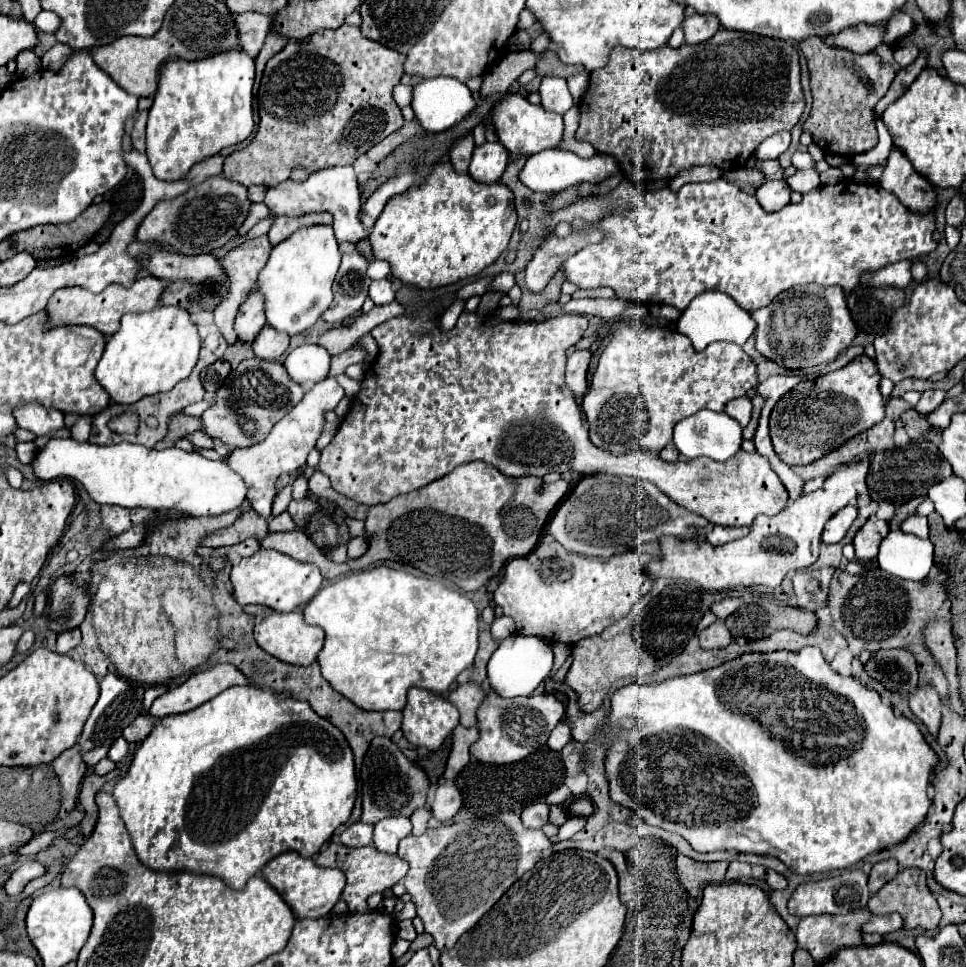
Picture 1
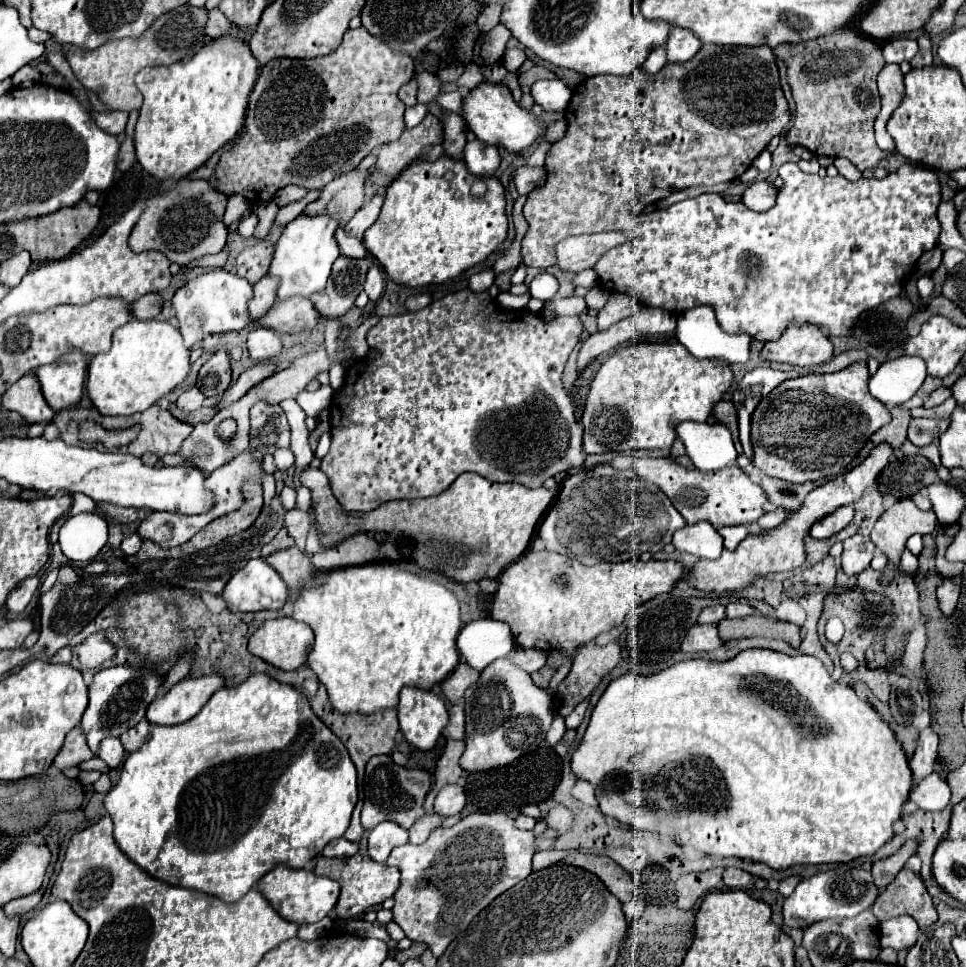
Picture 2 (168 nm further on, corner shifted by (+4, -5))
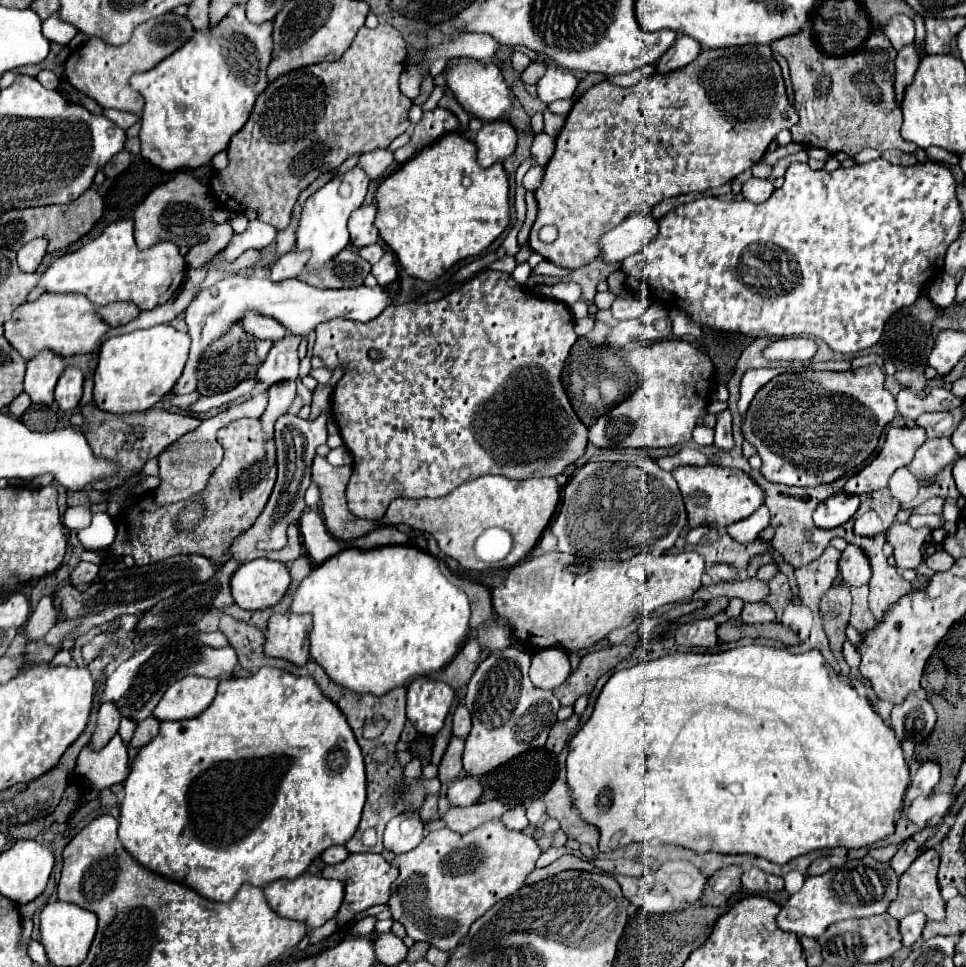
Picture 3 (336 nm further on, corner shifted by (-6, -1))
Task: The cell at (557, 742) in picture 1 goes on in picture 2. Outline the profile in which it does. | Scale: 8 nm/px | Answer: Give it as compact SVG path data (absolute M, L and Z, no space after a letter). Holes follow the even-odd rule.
M555 716L555 720L553 720L553 724L551 724L551 728L549 728L549 732L547 732L547 744L549 746L555 746L561 738L563 738L563 734L565 734L565 720L563 720L563 716Z

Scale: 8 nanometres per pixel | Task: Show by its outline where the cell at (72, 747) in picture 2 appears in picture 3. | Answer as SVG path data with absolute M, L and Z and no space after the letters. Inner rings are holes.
M113 702L103 704L97 714L97 730L91 736L89 746L93 746L93 748L105 746L109 742L109 738L113 738L117 734L119 720L121 720L121 714L117 714L117 706L113 706Z

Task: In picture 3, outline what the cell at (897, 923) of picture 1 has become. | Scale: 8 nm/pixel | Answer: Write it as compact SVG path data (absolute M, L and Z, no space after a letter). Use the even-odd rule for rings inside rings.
M913 912L909 916L905 916L901 922L901 936L903 936L903 946L913 946L923 932L923 914L921 912Z

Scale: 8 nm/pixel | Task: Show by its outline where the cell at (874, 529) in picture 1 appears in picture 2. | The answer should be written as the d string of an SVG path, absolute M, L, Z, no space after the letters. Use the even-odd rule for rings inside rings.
M855 534L843 542L843 554L841 554L841 568L845 574L859 574L869 566L875 554L875 544L871 538L863 538L861 534Z

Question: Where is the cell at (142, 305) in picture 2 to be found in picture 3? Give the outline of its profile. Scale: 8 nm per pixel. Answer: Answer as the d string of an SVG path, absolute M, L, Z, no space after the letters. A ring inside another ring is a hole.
M113 302L107 306L99 306L97 314L109 326L123 326L139 314L139 308L133 302Z

